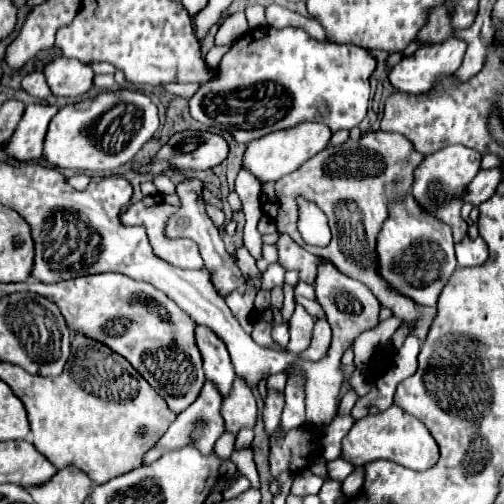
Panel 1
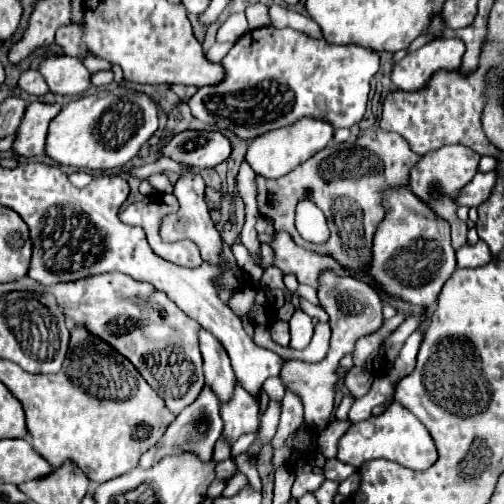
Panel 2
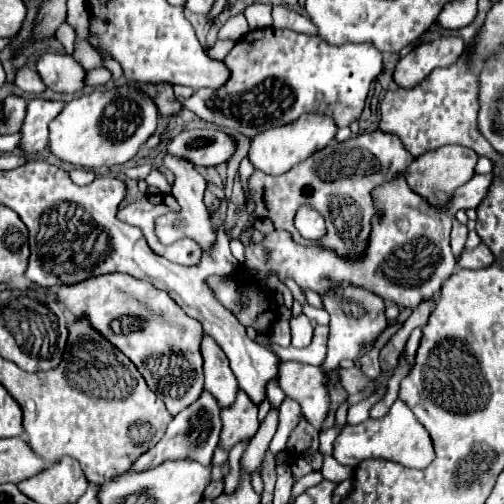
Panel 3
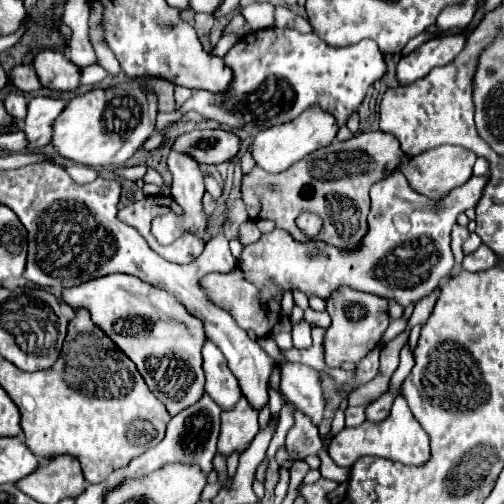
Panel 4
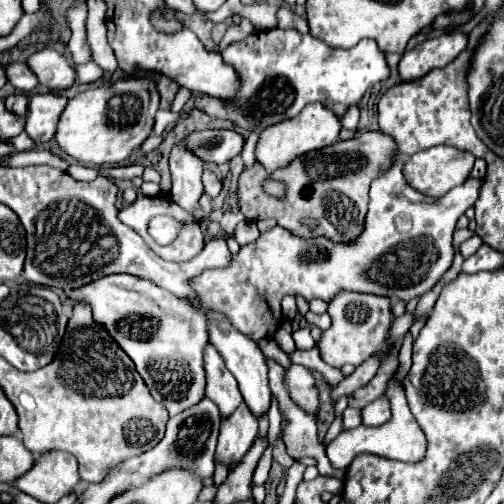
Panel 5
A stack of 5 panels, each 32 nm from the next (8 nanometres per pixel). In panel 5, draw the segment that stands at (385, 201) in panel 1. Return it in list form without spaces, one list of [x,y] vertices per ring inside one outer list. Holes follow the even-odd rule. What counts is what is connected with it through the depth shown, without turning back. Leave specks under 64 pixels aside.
[[[360,132],[352,140],[336,142],[332,146],[308,152],[306,156],[294,160],[288,168],[270,174],[270,178],[286,184],[286,198],[274,198],[264,192],[264,180],[268,174],[256,162],[250,170],[244,170],[238,180],[240,208],[248,220],[274,218],[278,226],[290,230],[296,236],[310,232],[300,224],[302,218],[316,218],[320,222],[320,226],[314,230],[316,236],[324,236],[340,244],[350,244],[364,230],[370,182],[376,180],[384,168],[390,168],[396,154],[396,142],[392,142],[392,138],[384,132]]]

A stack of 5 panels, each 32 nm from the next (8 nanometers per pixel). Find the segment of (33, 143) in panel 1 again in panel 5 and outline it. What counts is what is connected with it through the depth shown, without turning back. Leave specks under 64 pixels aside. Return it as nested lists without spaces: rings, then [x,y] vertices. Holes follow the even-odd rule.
[[[34,94],[30,98],[24,132],[40,146],[54,138],[58,118],[66,108],[66,98],[56,94]]]

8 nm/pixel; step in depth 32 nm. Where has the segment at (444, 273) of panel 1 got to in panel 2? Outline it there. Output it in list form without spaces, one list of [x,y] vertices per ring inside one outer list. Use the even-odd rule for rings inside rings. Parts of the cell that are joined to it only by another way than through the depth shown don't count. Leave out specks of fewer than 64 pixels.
[[[390,190],[384,196],[386,218],[374,234],[372,246],[372,278],[380,284],[380,290],[390,296],[398,296],[412,302],[414,308],[434,306],[446,280],[456,270],[456,256],[450,242],[450,226],[438,218],[428,206],[418,200],[410,190]]]

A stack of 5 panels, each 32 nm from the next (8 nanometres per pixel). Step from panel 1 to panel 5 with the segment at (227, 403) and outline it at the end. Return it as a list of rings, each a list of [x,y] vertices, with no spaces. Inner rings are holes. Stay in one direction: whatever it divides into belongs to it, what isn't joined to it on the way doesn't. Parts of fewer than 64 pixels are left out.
[[[242,402],[228,420],[222,420],[220,436],[218,436],[218,448],[216,448],[216,460],[224,462],[226,466],[230,462],[240,462],[240,458],[250,450],[254,438],[258,434],[258,420],[248,412],[246,404]]]

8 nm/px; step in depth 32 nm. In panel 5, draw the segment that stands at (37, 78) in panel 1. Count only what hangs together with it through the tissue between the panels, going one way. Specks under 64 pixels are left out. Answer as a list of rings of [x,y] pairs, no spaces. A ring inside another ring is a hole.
[[[14,62],[6,68],[6,76],[8,76],[8,82],[22,90],[22,92],[30,92],[34,88],[38,88],[38,80],[36,80],[36,74],[24,64],[24,62]]]

